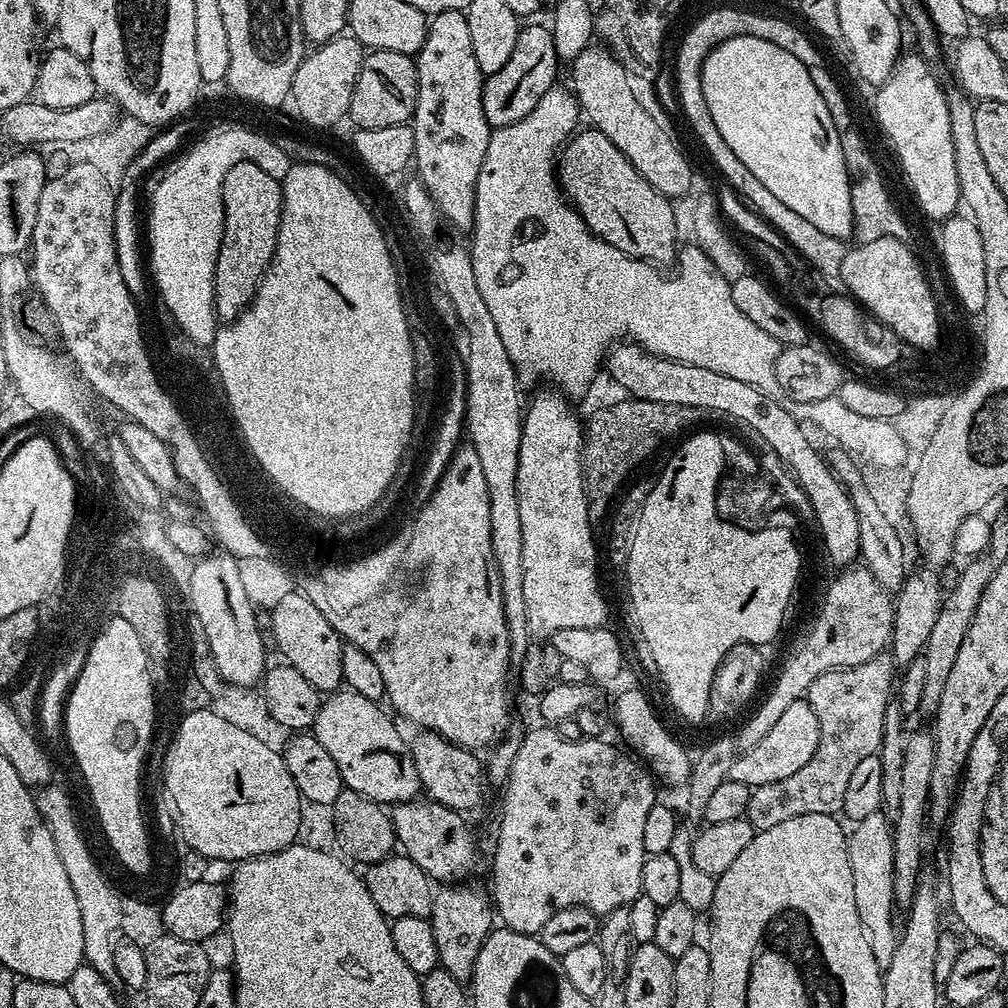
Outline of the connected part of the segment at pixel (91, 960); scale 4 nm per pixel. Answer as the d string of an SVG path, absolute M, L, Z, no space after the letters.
M58 784L44 785L35 793L34 802L39 816L46 822L51 832L58 858L65 867L66 878L69 879L78 901L82 921L84 961L104 977L111 986L119 987L121 983L114 967L113 946L115 936L120 929L123 897L110 884L96 862L76 820L74 806L65 790L58 787Z

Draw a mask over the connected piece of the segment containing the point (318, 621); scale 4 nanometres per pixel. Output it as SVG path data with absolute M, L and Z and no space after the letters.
M293 590L271 609L272 636L285 663L298 670L322 694L335 691L342 683L341 650L344 642L329 620L304 593Z

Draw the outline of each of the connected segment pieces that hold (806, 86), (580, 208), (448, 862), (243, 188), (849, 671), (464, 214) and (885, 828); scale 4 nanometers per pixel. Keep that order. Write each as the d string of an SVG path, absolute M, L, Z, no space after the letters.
M739 36L724 40L708 55L700 81L718 134L734 150L734 158L754 174L756 184L777 205L796 208L822 234L847 241L854 225L846 158L808 65L766 38Z
M591 126L585 128L585 132L577 131L564 145L562 159L558 164L558 183L568 203L576 209L576 213L584 219L595 236L622 250L633 260L646 260L653 266L675 265L681 241L679 242L680 228L676 225L676 212L672 209L673 201L654 190L654 186L650 186L650 182L646 182L646 178L642 178L642 174L634 170L626 154L622 154L622 150L618 150L618 146L614 146L614 142L606 138L606 134Z
M417 798L395 805L390 812L397 845L433 882L460 882L476 864L476 836L468 829L461 813L442 806L436 800Z
M243 160L230 170L222 182L222 202L224 203L224 233L220 239L220 249L216 259L214 274L214 306L216 318L220 322L231 322L239 318L254 298L256 287L270 266L272 255L276 252L276 243L280 233L280 219L284 216L284 185L263 168L256 160Z
M882 651L862 662L862 666L830 670L814 678L806 699L818 718L818 750L814 750L814 758L810 758L802 770L790 774L790 778L751 789L746 818L757 832L770 830L770 826L779 826L789 818L798 818L798 814L836 816L841 811L852 771L862 758L879 753L886 710L891 701L888 699L891 696L893 699L897 676L898 669L891 655Z
M438 12L431 17L428 38L423 46L420 47L418 55L415 57L416 73L418 74L418 98L416 99L416 115L412 129L414 130L414 146L416 155L414 157L414 172L421 184L426 186L426 190L431 194L432 201L436 203L437 213L444 216L456 228L471 229L474 222L474 206L476 205L476 183L478 174L482 170L482 162L486 158L486 146L490 142L494 129L488 125L486 114L482 108L482 94L484 93L484 81L486 79L478 66L478 58L474 58L474 45L470 43L470 26L468 18L464 12Z
M883 811L870 814L870 818L862 818L855 821L856 828L847 833L848 857L850 858L850 870L854 874L854 906L858 906L858 918L862 922L865 932L868 934L870 950L874 950L874 958L880 969L890 966L890 958L894 958L897 929L892 929L892 912L894 913L894 842L892 841L892 824L889 817L884 817Z

